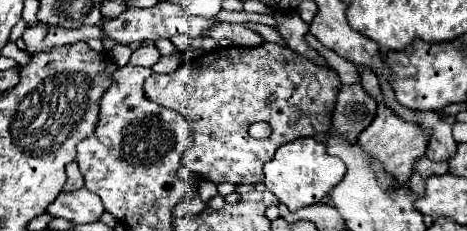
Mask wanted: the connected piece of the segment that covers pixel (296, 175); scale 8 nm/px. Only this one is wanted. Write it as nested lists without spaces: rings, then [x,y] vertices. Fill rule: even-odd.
[[[295,139],[293,143],[285,143],[277,149],[275,157],[265,163],[263,185],[277,195],[281,203],[287,205],[289,211],[297,211],[301,207],[313,205],[323,201],[323,197],[343,179],[347,167],[341,159],[327,153],[327,145],[321,141],[309,139]]]

